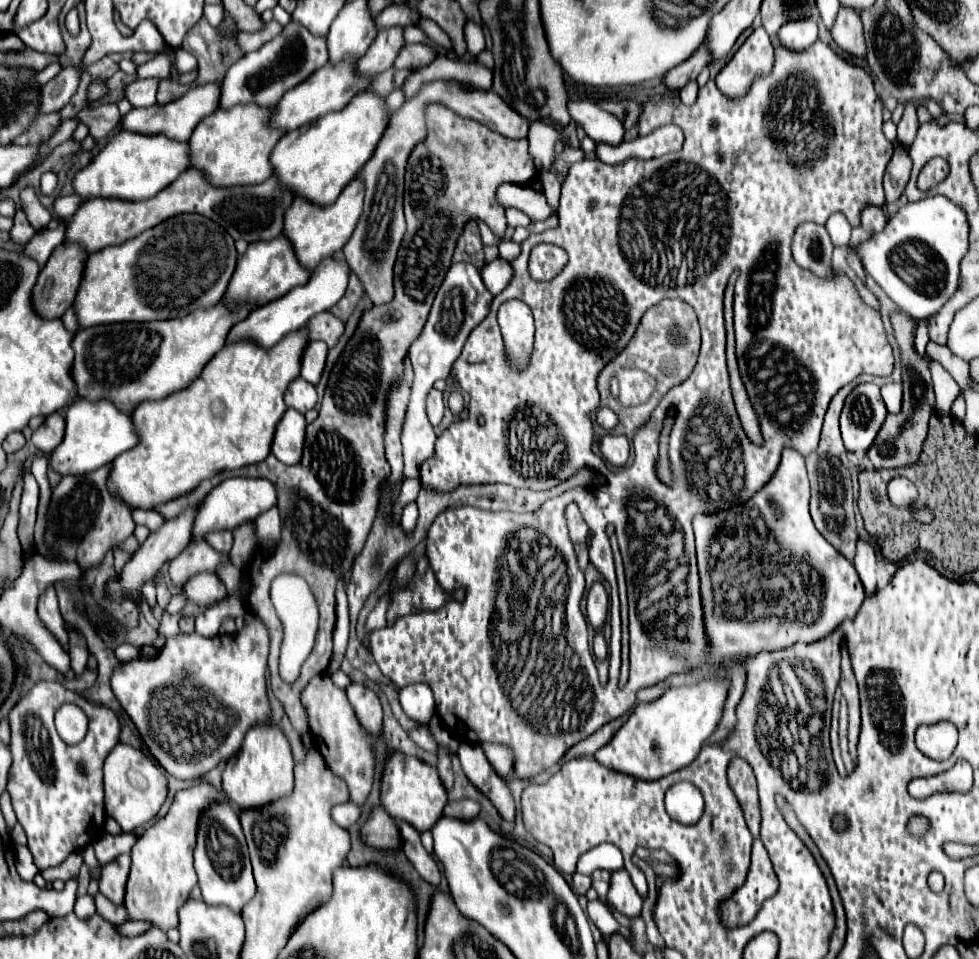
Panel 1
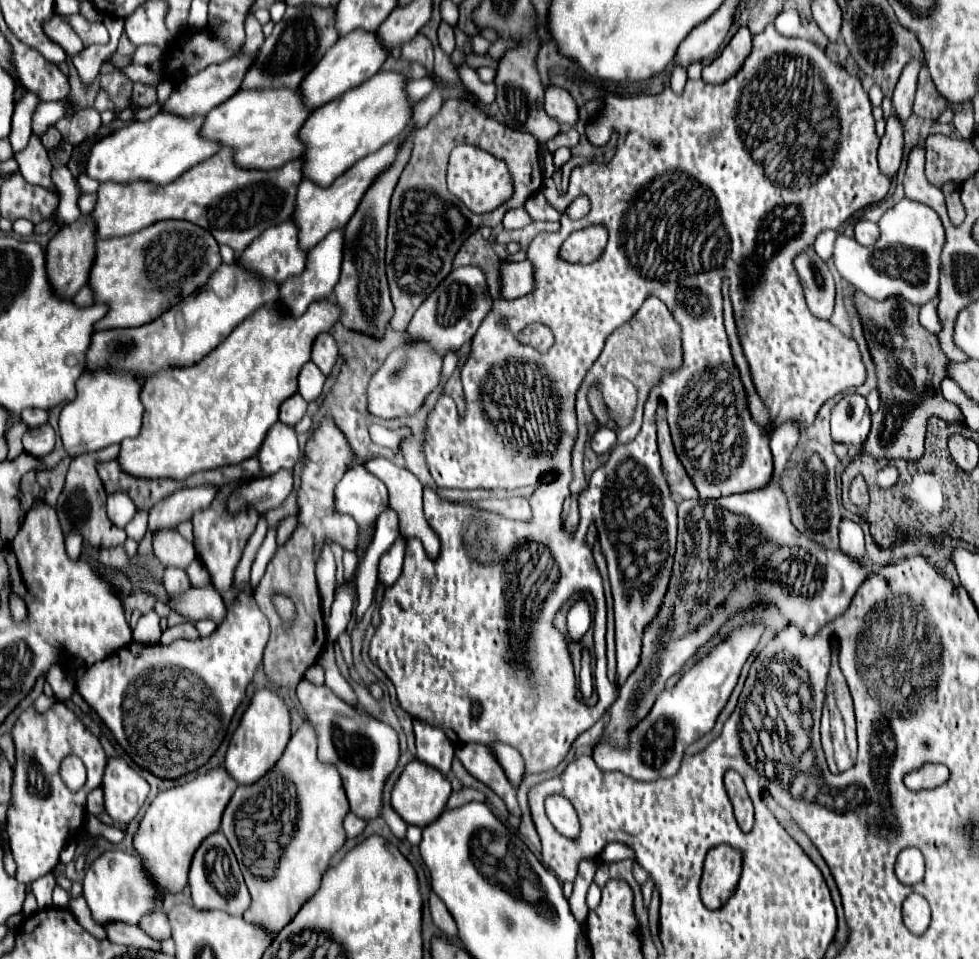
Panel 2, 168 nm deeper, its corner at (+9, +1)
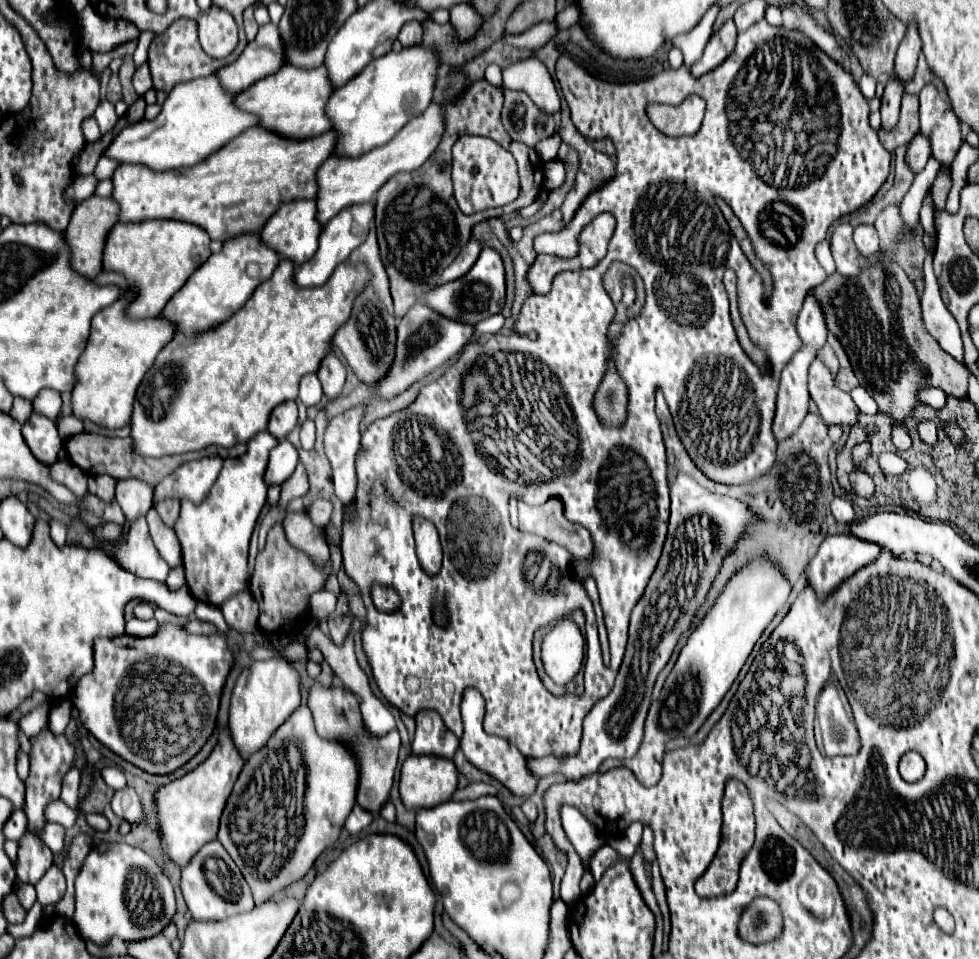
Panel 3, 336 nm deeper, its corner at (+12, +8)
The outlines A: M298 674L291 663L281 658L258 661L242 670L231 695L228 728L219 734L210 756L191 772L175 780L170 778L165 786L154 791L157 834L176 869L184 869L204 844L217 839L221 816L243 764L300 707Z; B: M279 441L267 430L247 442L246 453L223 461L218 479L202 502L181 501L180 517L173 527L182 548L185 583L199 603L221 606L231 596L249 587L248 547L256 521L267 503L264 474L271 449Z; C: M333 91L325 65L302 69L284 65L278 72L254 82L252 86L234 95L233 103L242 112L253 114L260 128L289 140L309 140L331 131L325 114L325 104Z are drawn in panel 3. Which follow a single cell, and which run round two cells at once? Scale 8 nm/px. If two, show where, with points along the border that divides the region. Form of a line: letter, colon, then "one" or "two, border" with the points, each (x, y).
A: two, border (227, 728), (231, 742), (244, 761)
B: one
C: one

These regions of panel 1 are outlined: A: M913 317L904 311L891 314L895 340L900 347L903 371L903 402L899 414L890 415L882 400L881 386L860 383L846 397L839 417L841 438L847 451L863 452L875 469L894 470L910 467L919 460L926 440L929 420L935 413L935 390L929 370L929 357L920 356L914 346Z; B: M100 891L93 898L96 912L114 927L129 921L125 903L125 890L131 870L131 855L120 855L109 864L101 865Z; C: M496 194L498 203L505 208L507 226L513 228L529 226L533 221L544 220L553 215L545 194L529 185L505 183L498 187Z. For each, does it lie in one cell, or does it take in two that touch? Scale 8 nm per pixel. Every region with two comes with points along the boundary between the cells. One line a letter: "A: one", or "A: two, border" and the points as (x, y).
A: two, border (889, 413), (869, 445), (866, 454)
B: two, border (99, 892), (112, 902), (123, 904)
C: two, border (505, 209), (508, 207), (517, 208), (523, 211), (532, 221)

